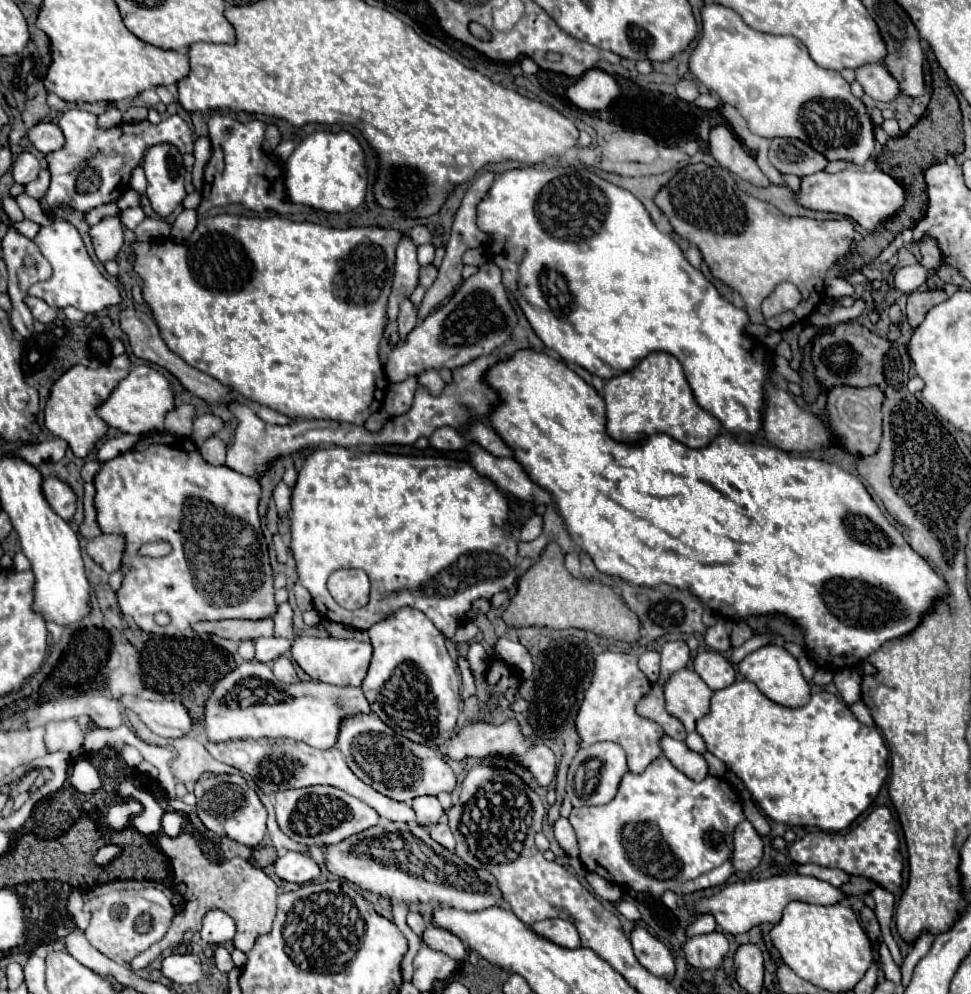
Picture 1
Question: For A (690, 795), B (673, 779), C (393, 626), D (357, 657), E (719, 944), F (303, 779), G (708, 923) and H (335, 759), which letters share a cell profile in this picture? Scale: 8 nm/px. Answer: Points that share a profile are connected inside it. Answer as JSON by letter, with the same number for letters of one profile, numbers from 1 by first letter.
{"A":1,"B":1,"C":2,"D":3,"E":4,"F":5,"G":6,"H":5}

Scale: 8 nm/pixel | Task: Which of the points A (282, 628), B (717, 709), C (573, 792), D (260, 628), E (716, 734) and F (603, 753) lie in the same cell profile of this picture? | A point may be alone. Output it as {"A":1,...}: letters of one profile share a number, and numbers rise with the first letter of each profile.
{"A":1,"B":2,"C":3,"D":4,"E":2,"F":3}

